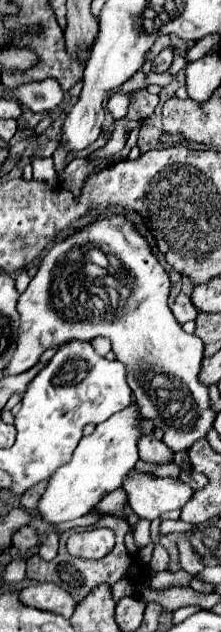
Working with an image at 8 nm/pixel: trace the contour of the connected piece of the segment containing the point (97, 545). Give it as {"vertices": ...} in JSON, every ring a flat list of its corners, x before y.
{"vertices":[[91,528,81,534,71,534,67,550,75,558,103,558,115,546,115,534,109,528]]}

